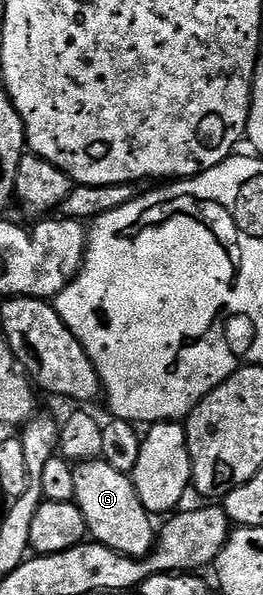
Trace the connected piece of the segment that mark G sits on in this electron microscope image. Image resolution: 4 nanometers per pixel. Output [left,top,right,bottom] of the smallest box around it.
[73,458,155,559]

